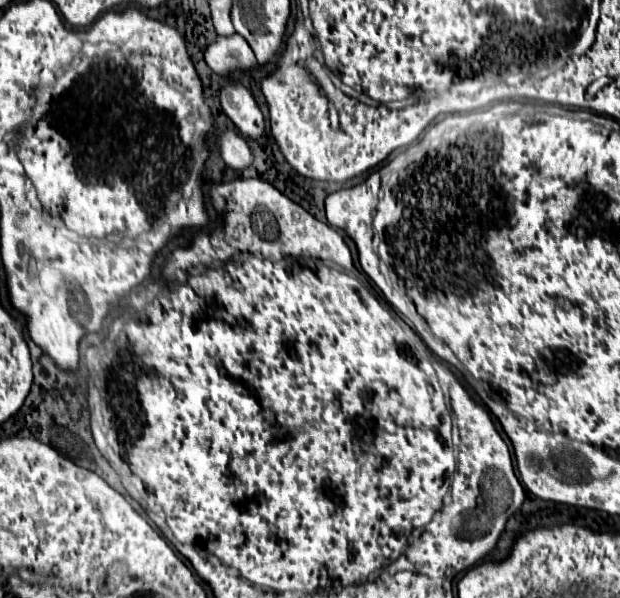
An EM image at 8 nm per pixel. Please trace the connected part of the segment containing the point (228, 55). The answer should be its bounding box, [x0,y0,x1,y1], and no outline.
[205,34,259,78]

